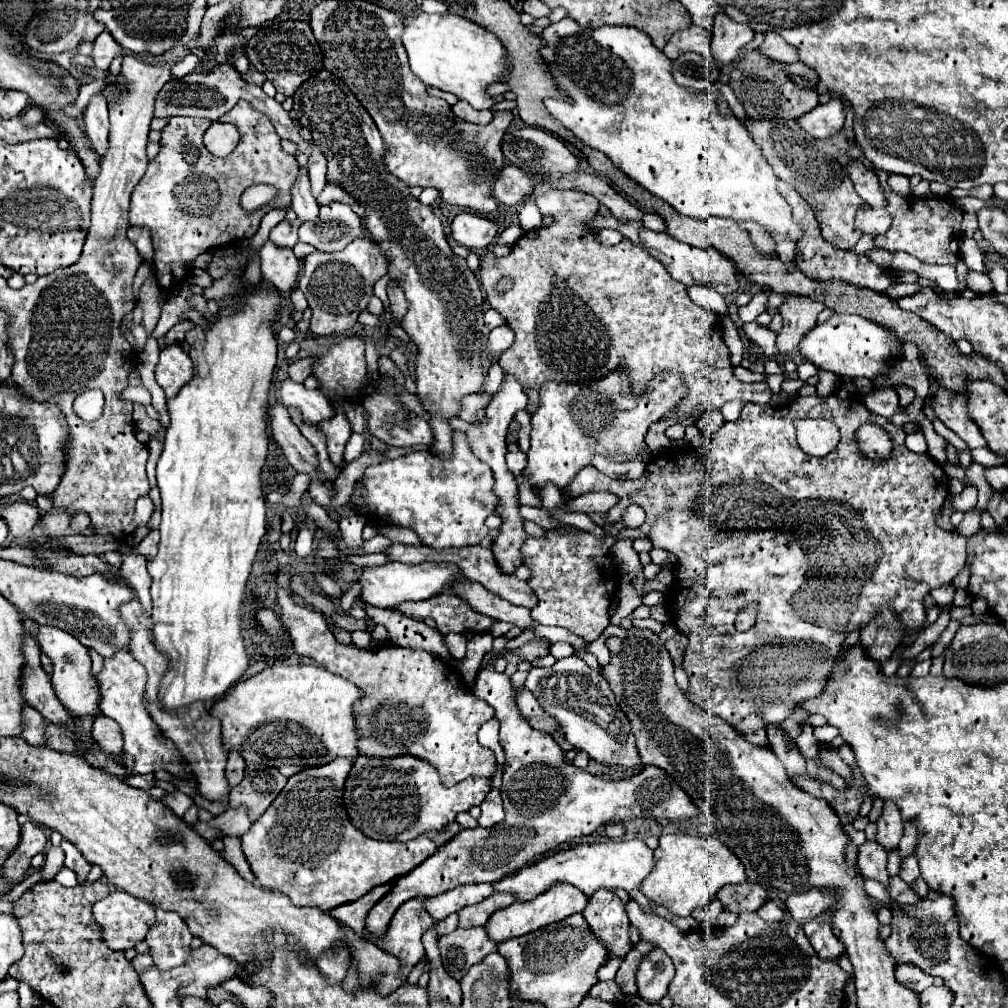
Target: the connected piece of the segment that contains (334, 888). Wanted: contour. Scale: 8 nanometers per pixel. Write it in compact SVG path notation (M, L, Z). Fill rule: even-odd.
M333 759L327 765L305 769L289 777L273 805L241 837L243 853L257 877L257 883L261 887L285 893L297 907L319 907L323 911L331 911L337 905L357 901L373 887L407 875L437 851L437 845L427 837L417 837L407 843L383 843L361 835L359 829L353 829L341 801L345 777L349 775L351 767L351 759Z

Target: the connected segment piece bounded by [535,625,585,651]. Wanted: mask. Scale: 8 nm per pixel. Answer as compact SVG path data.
M539 625L535 627L537 635L545 637L549 643L557 643L557 641L565 641L565 643L571 643L575 647L575 651L583 651L585 649L585 643L581 641L581 637L569 633L567 629L561 629L561 627L545 627L545 625Z

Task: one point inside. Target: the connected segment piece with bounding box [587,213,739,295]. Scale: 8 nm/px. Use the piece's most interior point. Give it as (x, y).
(686, 264)

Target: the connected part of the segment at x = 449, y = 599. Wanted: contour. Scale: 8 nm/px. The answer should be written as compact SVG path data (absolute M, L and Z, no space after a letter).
M441 593L437 597L431 597L429 601L421 603L401 603L399 607L393 607L393 611L399 611L407 617L433 617L437 623L439 633L463 633L463 631L475 631L475 633L487 633L493 625L491 617L485 617L481 613L475 613L467 601L461 601L455 593Z

